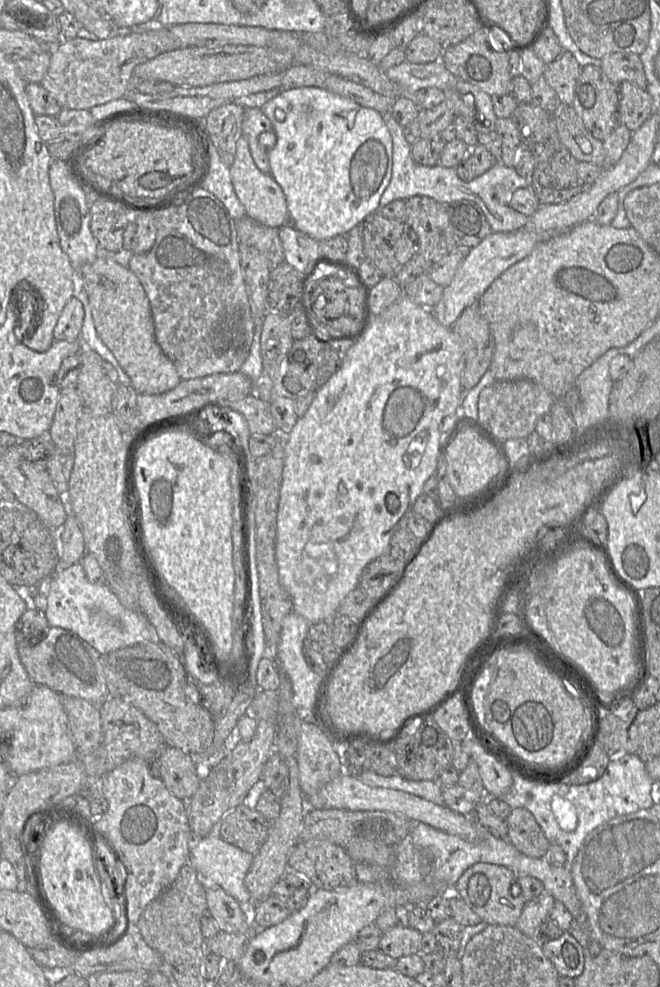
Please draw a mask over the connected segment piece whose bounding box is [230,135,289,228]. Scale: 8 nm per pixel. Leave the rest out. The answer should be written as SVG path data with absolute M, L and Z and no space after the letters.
M241 136L237 141L236 155L230 166L230 177L235 193L253 220L274 228L289 224L289 213L284 192L271 174L261 172L256 166L249 149L248 140Z

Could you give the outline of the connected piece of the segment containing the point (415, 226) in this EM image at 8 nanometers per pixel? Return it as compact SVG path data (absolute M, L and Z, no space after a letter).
M413 196L405 201L405 206L405 223L417 237L416 253L428 264L457 247L446 205L426 196Z

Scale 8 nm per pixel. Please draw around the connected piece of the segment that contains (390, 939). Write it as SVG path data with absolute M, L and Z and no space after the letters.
M394 926L382 934L379 948L394 959L420 953L422 935L418 930Z

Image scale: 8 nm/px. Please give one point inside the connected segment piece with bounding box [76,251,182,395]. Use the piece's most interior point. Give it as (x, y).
(120, 308)

